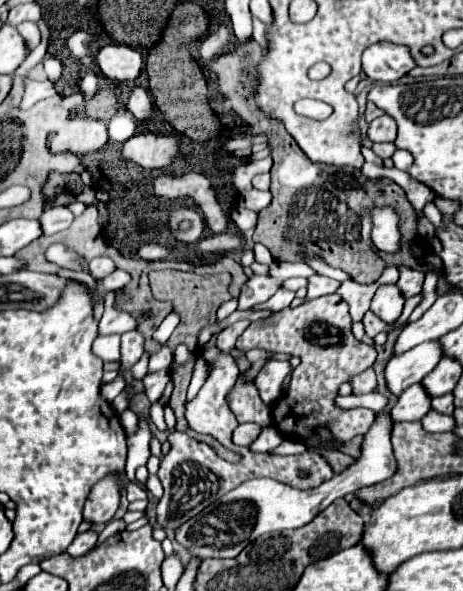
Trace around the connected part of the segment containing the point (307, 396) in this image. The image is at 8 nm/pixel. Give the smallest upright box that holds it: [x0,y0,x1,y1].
[236,293,376,443]

